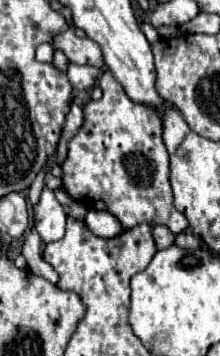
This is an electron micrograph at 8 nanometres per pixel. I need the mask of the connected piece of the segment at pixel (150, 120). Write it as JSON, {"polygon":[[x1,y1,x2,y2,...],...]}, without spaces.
{"polygon":[[109,69,101,75,99,85,103,97,83,107,85,121,67,145,67,159,61,165,65,191,87,209,113,213,123,229,153,223,169,227,175,235,185,231,187,219,175,209,169,185,169,153,163,145,161,119,163,105,151,107,131,101]]}

